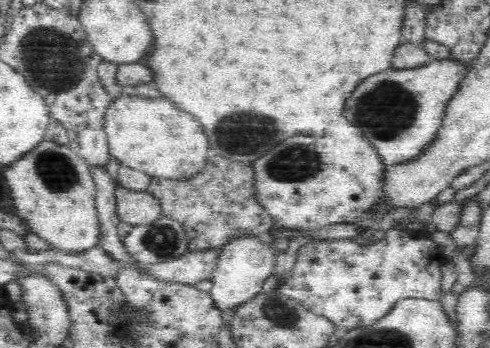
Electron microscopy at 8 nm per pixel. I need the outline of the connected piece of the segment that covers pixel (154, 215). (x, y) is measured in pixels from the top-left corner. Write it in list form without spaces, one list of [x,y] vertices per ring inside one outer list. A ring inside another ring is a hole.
[[[122,188],[115,190],[116,211],[121,221],[135,225],[157,225],[163,218],[160,202],[147,191]]]

